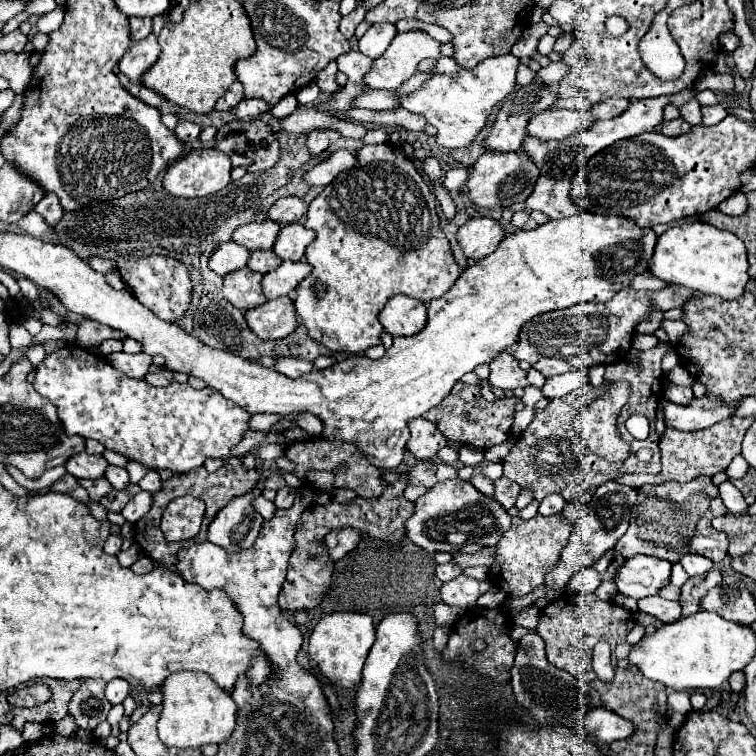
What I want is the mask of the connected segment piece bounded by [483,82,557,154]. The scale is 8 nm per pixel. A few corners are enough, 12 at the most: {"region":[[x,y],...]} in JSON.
{"region":[[531,82],[501,106],[483,148],[517,152],[529,118],[553,106],[557,88]]}

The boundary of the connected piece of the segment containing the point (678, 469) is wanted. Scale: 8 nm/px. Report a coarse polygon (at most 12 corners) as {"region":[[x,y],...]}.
{"region":[[727,418],[699,432],[665,430],[659,474],[625,484],[715,476],[741,452],[755,418]]}

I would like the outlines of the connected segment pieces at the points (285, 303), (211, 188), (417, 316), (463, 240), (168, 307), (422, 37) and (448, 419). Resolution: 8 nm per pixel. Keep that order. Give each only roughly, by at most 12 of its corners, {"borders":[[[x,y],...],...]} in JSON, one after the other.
{"borders":[[[289,296],[245,312],[263,340],[279,340],[297,328]],[[191,150],[169,166],[163,188],[209,196],[231,180],[229,158]],[[397,294],[379,322],[391,336],[425,328],[423,302]],[[481,216],[457,232],[469,260],[495,252],[505,230]],[[117,256],[125,286],[167,322],[185,316],[193,284],[171,256]],[[403,32],[365,74],[367,88],[397,88],[423,58],[437,60],[439,42]],[[457,382],[425,418],[479,450],[509,438],[519,398]]]}

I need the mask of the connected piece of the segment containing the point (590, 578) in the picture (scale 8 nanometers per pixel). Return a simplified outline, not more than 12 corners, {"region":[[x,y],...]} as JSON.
{"region":[[593,568],[573,574],[569,592],[595,592],[601,578]]}

